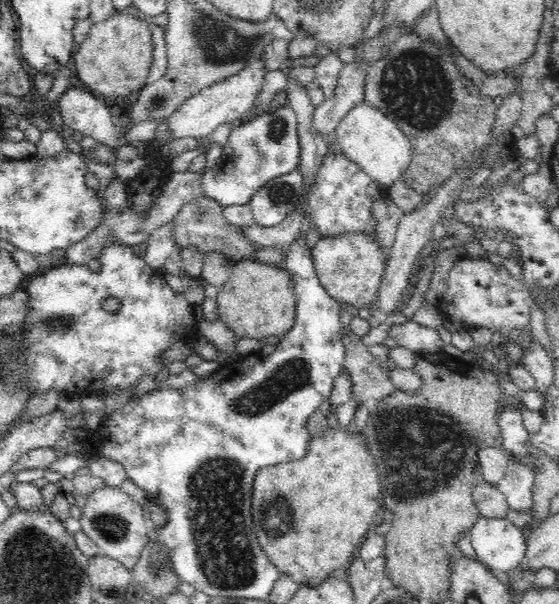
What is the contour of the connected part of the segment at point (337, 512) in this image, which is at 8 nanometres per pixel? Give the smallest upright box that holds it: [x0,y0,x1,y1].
[253,426,381,587]

